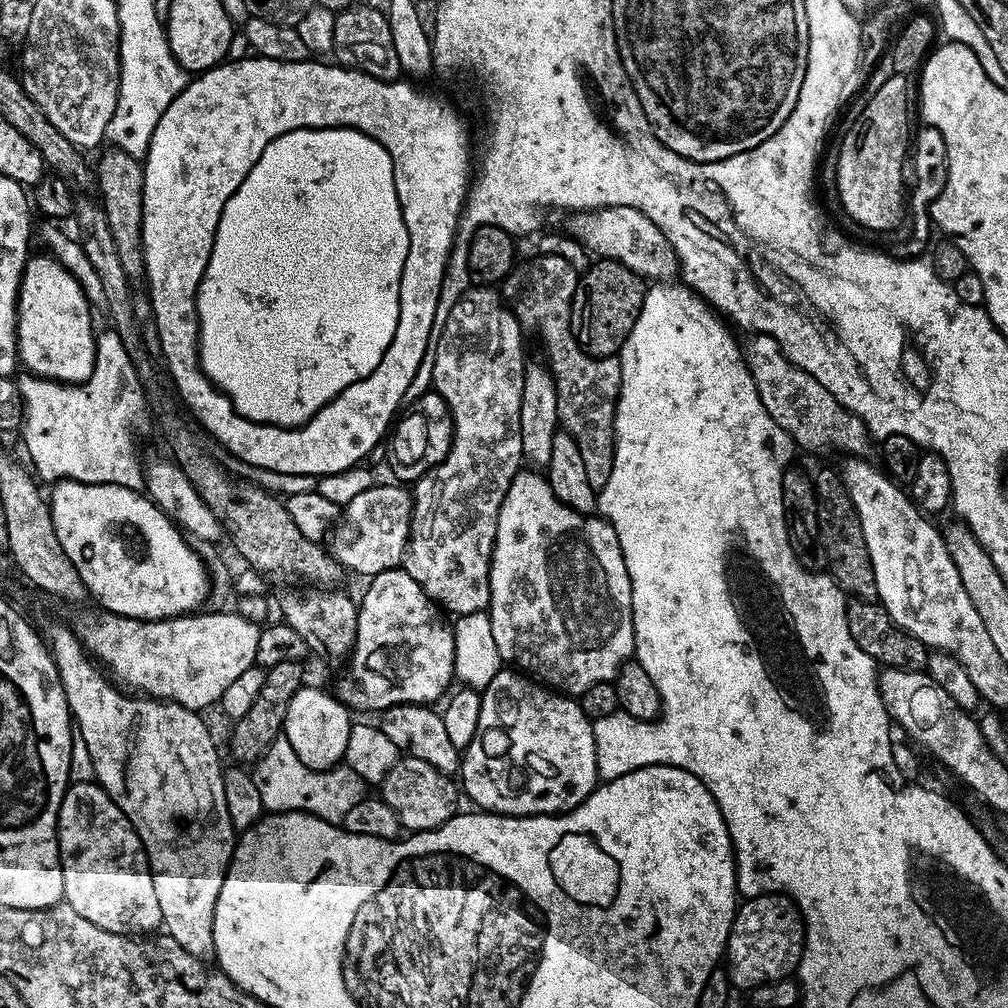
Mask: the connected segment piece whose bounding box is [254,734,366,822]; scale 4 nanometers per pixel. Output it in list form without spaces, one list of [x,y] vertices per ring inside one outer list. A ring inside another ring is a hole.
[[[282,734],[269,746],[264,757],[256,761],[254,775],[258,794],[269,813],[309,812],[323,820],[340,822],[346,814],[350,814],[350,810],[354,810],[354,806],[358,806],[358,802],[366,798],[365,782],[361,776],[354,774],[354,770],[347,766],[337,766],[326,772],[310,770],[310,766],[294,754],[294,746],[290,746]]]

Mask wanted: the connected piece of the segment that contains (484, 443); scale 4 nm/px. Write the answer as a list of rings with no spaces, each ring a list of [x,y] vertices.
[[[472,286],[469,287],[466,294],[462,294],[462,298],[458,298],[458,302],[454,302],[446,320],[446,326],[443,327],[442,336],[437,340],[430,380],[432,380],[431,387],[448,403],[448,409],[452,415],[452,445],[442,463],[437,468],[431,468],[425,476],[421,476],[419,480],[415,481],[414,487],[411,489],[412,533],[408,536],[408,550],[404,553],[402,567],[404,572],[410,574],[410,578],[414,578],[414,582],[418,582],[418,586],[422,586],[426,595],[436,601],[445,613],[456,612],[457,617],[485,611],[490,602],[490,562],[494,550],[494,538],[498,530],[498,514],[502,502],[506,498],[506,490],[510,490],[510,482],[516,477],[517,472],[521,471],[524,460],[522,438],[518,430],[518,410],[522,410],[522,378],[524,377],[526,357],[524,357],[524,344],[520,341],[520,336],[522,337],[520,324],[503,295],[492,286]]]

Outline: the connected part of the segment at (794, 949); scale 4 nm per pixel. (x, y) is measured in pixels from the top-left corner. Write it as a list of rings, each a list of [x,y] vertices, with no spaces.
[[[754,896],[737,907],[726,949],[728,979],[736,988],[751,990],[762,986],[762,982],[785,979],[791,973],[788,972],[791,968],[792,971],[799,969],[803,953],[804,918],[791,896]]]

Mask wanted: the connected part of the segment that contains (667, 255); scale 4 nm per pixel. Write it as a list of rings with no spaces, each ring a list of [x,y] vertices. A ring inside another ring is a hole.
[[[630,206],[594,208],[586,212],[572,212],[569,215],[567,235],[578,241],[593,257],[602,260],[622,262],[630,270],[643,276],[648,282],[668,282],[677,275],[676,252],[670,246],[666,234],[642,214],[642,210]]]

